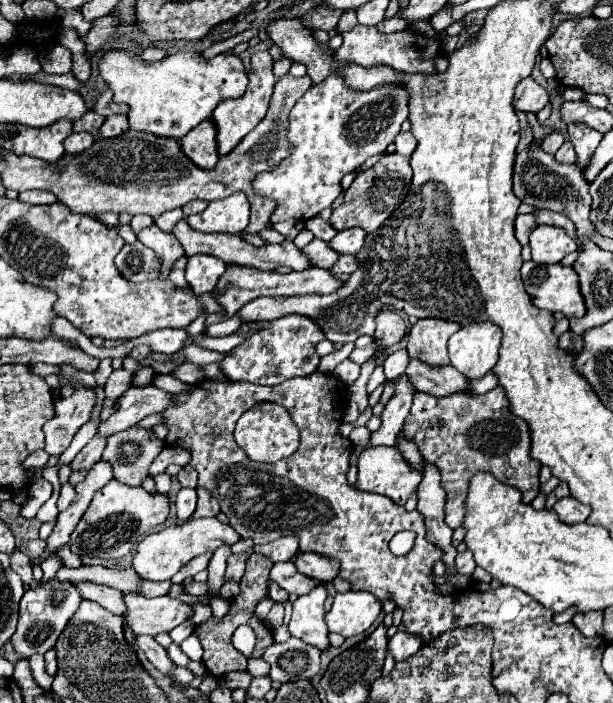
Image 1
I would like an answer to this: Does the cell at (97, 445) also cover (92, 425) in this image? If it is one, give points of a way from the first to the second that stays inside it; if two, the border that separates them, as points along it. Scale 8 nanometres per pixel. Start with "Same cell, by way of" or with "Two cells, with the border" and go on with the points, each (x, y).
Two cells, with the border (70, 464), (75, 459), (75, 456), (77, 456), (77, 454), (79, 454), (79, 452), (97, 435)

